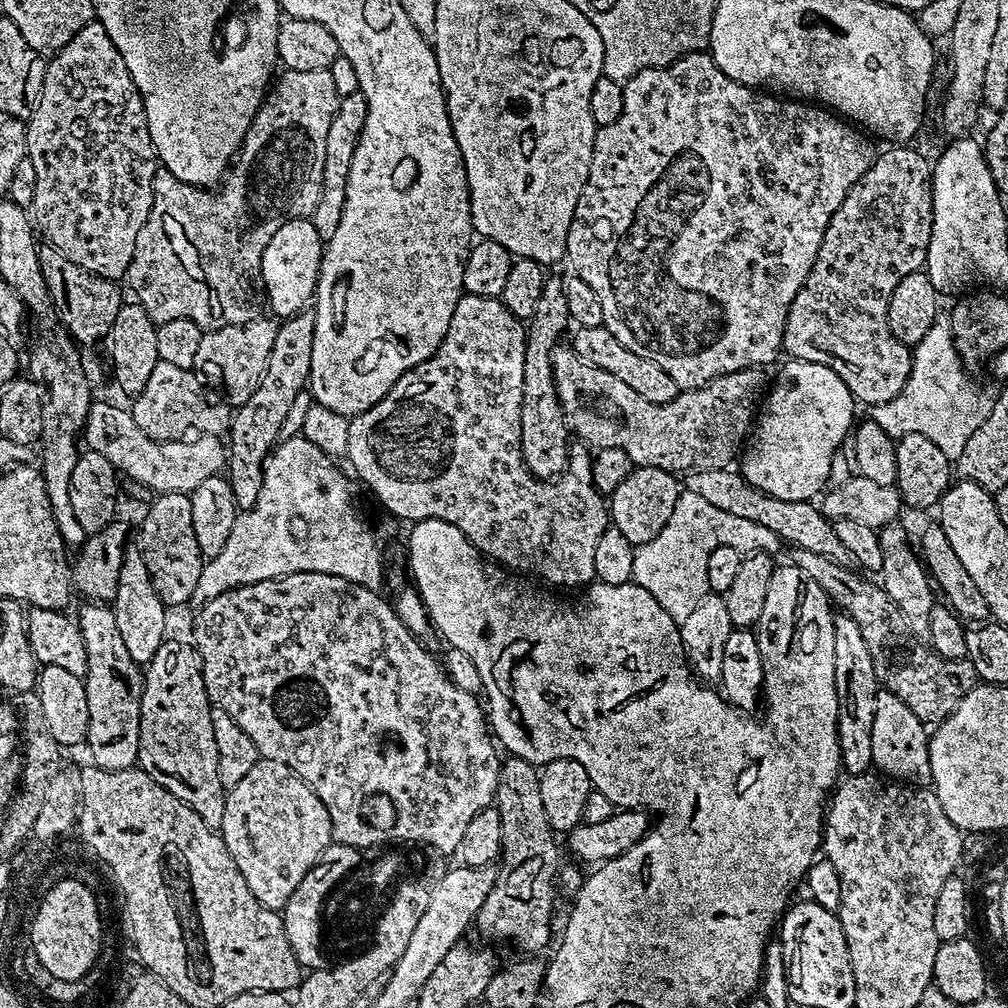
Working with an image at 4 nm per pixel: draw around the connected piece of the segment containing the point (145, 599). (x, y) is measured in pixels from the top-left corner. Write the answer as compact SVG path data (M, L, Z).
M129 546L124 550L122 574L118 578L116 599L111 601L110 607L114 614L114 622L118 622L118 630L122 634L122 642L126 651L134 662L146 666L158 654L158 646L162 646L166 639L164 627L168 624L166 605L158 598L154 590L154 582L150 578L150 570L146 570L146 562L142 558L139 547Z

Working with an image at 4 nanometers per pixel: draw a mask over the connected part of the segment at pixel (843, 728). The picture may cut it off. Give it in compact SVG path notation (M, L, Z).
M833 615L834 622L834 686L837 698L838 746L840 766L848 774L864 774L873 767L871 756L871 730L875 714L878 685L874 662L866 650L866 642L858 624L849 616Z

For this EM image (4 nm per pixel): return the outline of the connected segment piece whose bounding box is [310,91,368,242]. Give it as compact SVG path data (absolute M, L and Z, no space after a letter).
M356 91L340 97L338 110L334 110L334 118L330 118L330 131L326 133L326 162L322 165L322 194L310 217L314 230L318 230L318 238L325 242L334 238L338 222L342 222L342 210L346 206L346 182L350 182L350 162L354 158L362 126L366 126L367 109L366 98Z

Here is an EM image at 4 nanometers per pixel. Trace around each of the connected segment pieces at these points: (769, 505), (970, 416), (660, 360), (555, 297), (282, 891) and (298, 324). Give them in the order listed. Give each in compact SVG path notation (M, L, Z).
M728 466L715 470L693 470L683 477L682 484L687 491L699 494L704 501L718 506L718 510L726 510L726 514L735 514L738 518L746 518L749 522L758 522L774 530L785 545L810 550L810 554L822 554L822 558L830 558L839 564L849 563L848 551L842 542L838 542L838 534L834 534L832 529L833 521L823 516L815 503L774 498L747 484L739 471Z
M937 318L930 326L930 330L926 330L926 338L922 338L922 342L918 342L912 348L912 365L906 384L894 398L890 398L890 402L875 405L871 409L870 419L878 426L882 426L882 430L886 430L886 434L893 438L905 436L907 432L922 434L922 438L930 438L930 442L934 442L934 446L938 446L938 450L942 450L942 454L946 454L949 461L955 462L966 446L966 438L970 438L970 434L978 430L986 415L984 396L972 385L972 380L967 375L971 376L954 350L952 332L948 329L947 319Z
M704 50L687 52L673 64L661 68L638 70L638 74L623 81L623 85L622 114L618 114L618 122L596 129L590 174L586 174L578 206L574 206L566 253L567 263L572 263L571 271L598 294L603 327L608 328L626 350L634 350L634 354L642 354L642 358L650 358L650 362L662 366L681 390L700 388L722 374L734 374L743 368L768 366L776 355L781 355L788 307L814 266L818 246L822 246L834 210L842 206L842 198L850 194L850 186L870 170L878 148L859 127L823 106L765 94L734 82L734 78L726 78L726 74L718 70L712 55Z
M549 275L543 284L534 314L526 326L526 354L523 356L523 380L520 387L519 438L524 465L536 479L555 479L567 468L570 451L569 429L564 423L560 399L553 378L553 350L560 336L569 327L563 279Z
M262 758L247 772L246 778L238 782L238 786L227 789L224 801L226 810L222 810L222 826L218 831L226 842L226 850L230 850L230 858L234 858L234 866L238 866L242 878L246 878L246 886L250 886L250 894L254 894L262 906L283 910L290 894L298 890L298 882L306 878L326 846L333 843L330 814L326 806L322 806L322 798L318 798L312 787L302 782L290 766Z
M312 310L295 312L279 321L274 334L274 347L270 350L262 382L258 382L258 390L254 390L250 399L231 413L226 428L226 475L230 490L234 490L237 509L252 508L254 502L258 502L264 463L278 443L278 430L282 430L282 421L290 410L290 402L294 402L296 395L305 391L312 369L310 350L314 350L315 321L316 314Z

